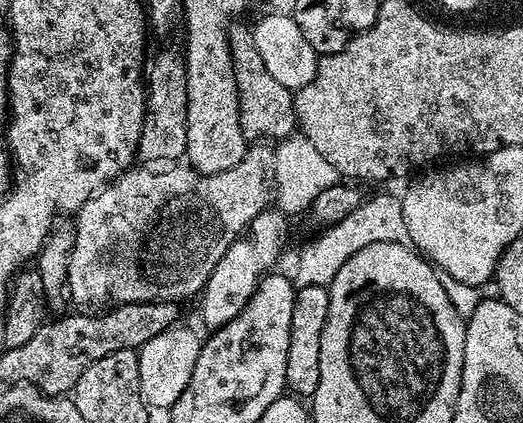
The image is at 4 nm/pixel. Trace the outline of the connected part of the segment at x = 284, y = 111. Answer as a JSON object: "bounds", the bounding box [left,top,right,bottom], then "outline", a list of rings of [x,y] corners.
{"bounds":[228,25,298,140],"outline":[[[234,25],[228,31],[229,51],[233,57],[233,69],[237,71],[237,91],[241,94],[241,127],[246,135],[271,136],[280,140],[288,138],[298,129],[297,111],[293,108],[294,91],[289,90],[263,64],[259,48],[255,48],[252,29],[247,25]]]}

